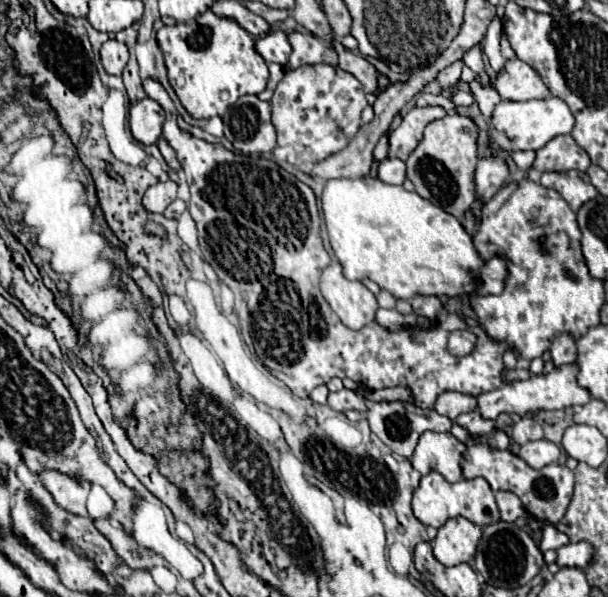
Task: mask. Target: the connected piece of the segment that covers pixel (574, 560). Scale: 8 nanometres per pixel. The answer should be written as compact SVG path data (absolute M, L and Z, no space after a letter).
M586 542L569 543L557 550L556 564L560 568L584 568L592 560L592 546Z

